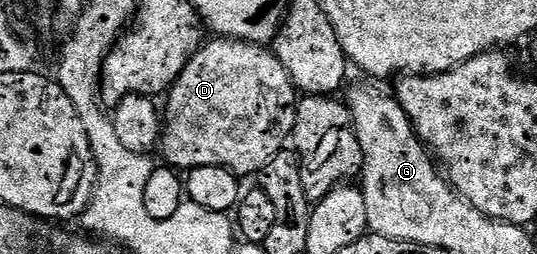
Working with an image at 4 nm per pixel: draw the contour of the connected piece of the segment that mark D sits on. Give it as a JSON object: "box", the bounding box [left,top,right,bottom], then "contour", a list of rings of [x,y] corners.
{"box":[160,38,299,178],"contour":[[[214,38],[203,43],[184,66],[180,78],[170,87],[164,104],[164,127],[160,153],[167,165],[175,170],[189,170],[200,166],[227,168],[239,178],[261,174],[280,154],[293,137],[299,93],[288,70],[278,61],[269,47],[249,44],[247,40]]]}

